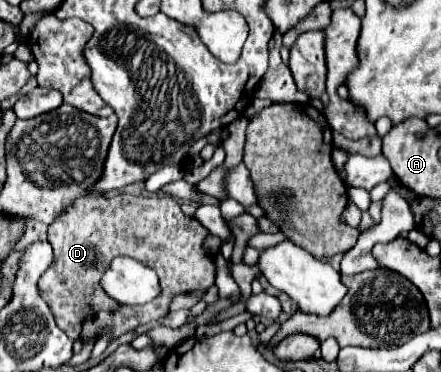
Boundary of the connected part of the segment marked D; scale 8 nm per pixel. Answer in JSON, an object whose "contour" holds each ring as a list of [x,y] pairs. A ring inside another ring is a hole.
{"contour":[[[94,194],[80,196],[48,226],[48,242],[54,250],[54,262],[38,280],[40,296],[50,306],[56,324],[72,340],[98,338],[106,330],[112,330],[114,336],[118,338],[120,334],[130,332],[142,324],[154,324],[160,318],[164,318],[168,314],[172,296],[180,292],[206,292],[214,284],[216,258],[208,248],[204,248],[204,240],[208,238],[208,234],[210,232],[198,220],[182,214],[178,202],[172,196],[154,196],[154,198],[142,198],[142,196],[130,196],[130,194],[118,194],[116,198],[94,196]],[[116,256],[130,256],[154,268],[162,284],[162,296],[158,296],[156,300],[140,308],[112,304],[112,300],[108,300],[108,296],[100,292],[100,276],[104,268],[108,268],[110,260]]]}

